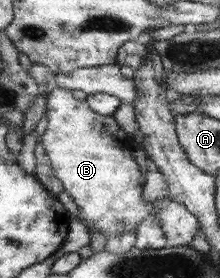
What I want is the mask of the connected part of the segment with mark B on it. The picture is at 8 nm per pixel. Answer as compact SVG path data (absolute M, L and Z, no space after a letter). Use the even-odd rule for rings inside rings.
M64 87L52 88L49 94L48 124L45 132L38 136L40 142L49 157L53 172L61 181L65 192L75 201L79 209L79 220L89 229L92 239L110 240L115 236L124 234L127 230L135 230L146 220L146 217L155 212L161 220L162 228L165 230L169 244L172 247L189 246L194 240L194 236L201 230L202 223L200 219L192 214L183 203L173 201L170 198L157 201L147 201L144 198L144 185L142 178L145 178L142 172L142 166L134 160L132 150L124 148L116 142L116 136L104 134L98 130L94 124L116 124L113 116L104 116L98 114L88 104L87 100L78 100L74 94Z

